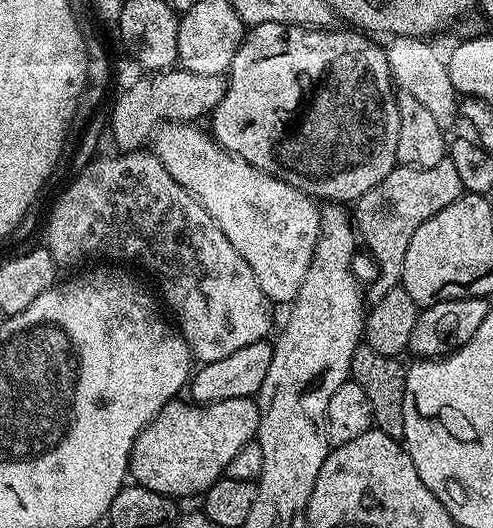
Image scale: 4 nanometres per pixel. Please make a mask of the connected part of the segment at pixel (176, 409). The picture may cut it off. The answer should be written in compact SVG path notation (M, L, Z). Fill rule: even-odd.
M233 397L229 401L192 405L190 402L172 401L160 409L158 417L153 420L140 435L135 438L131 450L129 475L138 486L153 489L153 493L170 495L182 501L186 495L202 496L216 483L224 478L229 461L241 453L246 443L252 442L259 434L259 405L254 398Z

